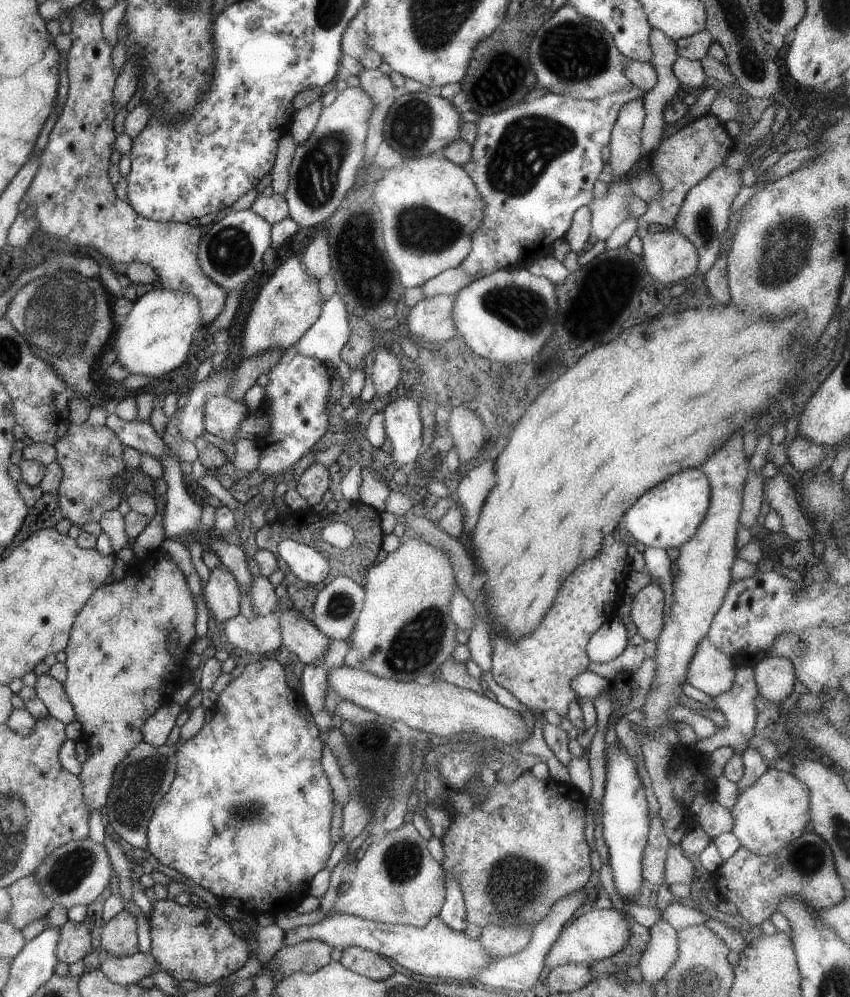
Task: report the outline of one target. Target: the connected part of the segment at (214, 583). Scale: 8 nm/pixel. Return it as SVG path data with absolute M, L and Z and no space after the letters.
M225 567L209 571L201 592L211 618L224 621L239 613L241 592L233 574Z

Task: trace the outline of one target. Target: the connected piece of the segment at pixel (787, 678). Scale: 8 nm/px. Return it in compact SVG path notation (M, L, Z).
M767 656L752 667L758 693L765 700L782 702L793 690L794 668L783 657Z

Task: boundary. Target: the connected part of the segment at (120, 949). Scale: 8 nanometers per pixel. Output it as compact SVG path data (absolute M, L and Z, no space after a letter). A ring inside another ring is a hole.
M125 909L103 924L99 936L100 948L108 956L130 956L138 953L136 917Z

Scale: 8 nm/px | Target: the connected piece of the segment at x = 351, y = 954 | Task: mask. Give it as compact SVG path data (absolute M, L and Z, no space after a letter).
M345 947L338 961L347 970L371 980L380 981L394 972L384 956L361 947Z

